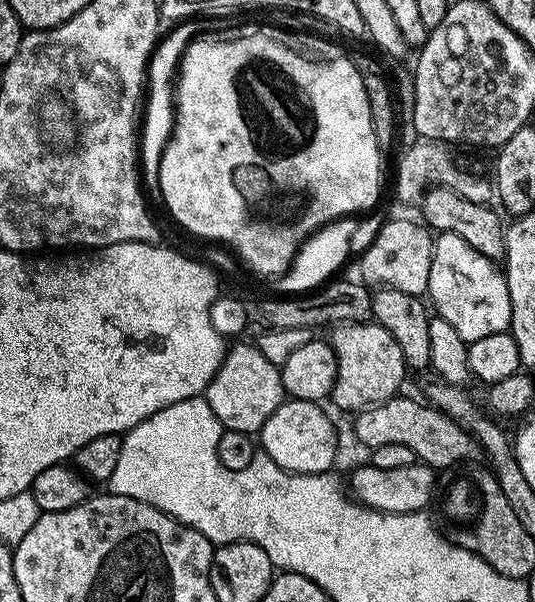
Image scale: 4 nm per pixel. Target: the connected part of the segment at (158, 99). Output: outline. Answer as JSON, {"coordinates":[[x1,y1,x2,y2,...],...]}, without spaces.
{"coordinates":[[200,18,189,19,190,22,182,23,178,29,176,29,172,34,168,35,157,45,154,53,151,55,151,59,147,65,147,81,146,81,146,101,148,100,148,106,144,108,144,114,146,110,146,118,144,120,144,128,140,130,140,164,142,167,142,174,144,177,144,182,147,187,155,187,158,183,158,170,159,170,159,160,162,158,162,153,166,148,167,141,170,139,171,132,174,130,174,79,176,76,176,67,178,64,178,59,181,57,183,50,186,48,189,40,195,37,196,32,204,30,212,30,214,28,218,30,228,29,232,22,228,18,218,18,214,21,204,20]]}

